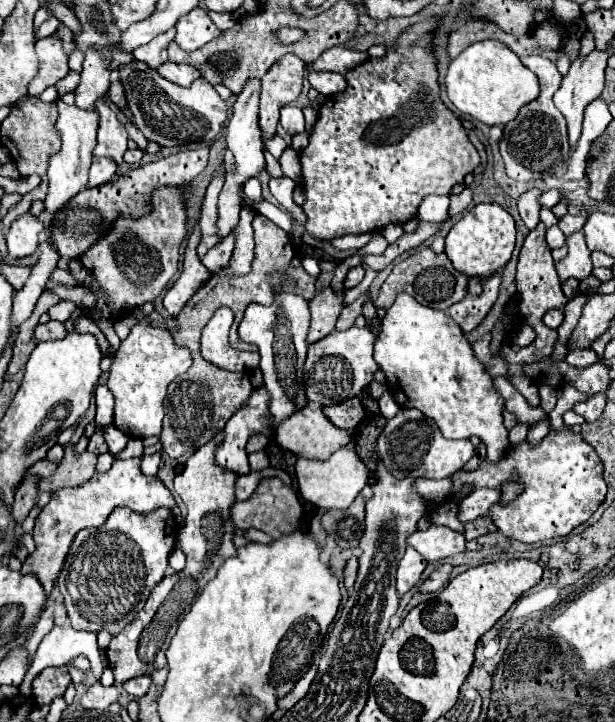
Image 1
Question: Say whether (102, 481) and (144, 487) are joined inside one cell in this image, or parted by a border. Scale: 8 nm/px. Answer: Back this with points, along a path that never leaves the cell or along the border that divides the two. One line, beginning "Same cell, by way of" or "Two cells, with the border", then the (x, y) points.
Same cell, by way of (123, 491)

